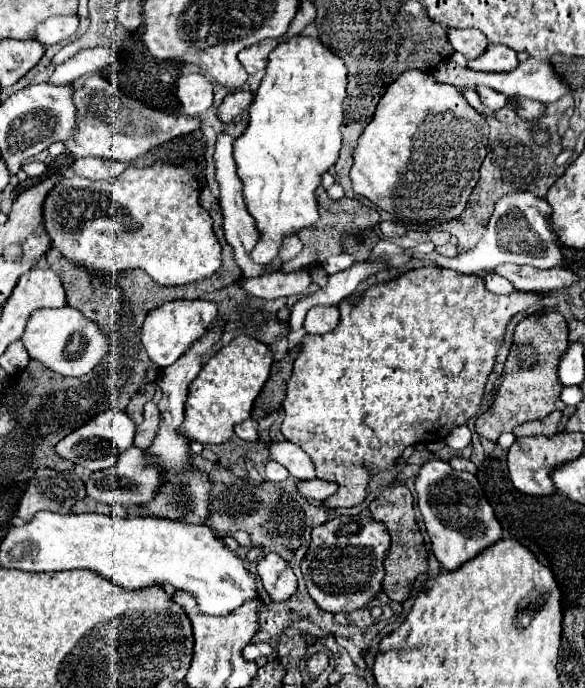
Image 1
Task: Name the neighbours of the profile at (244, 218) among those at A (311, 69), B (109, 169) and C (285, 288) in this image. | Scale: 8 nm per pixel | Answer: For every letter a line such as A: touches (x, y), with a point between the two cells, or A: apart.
A: touches (248, 211)
B: apart
C: touches (261, 275)

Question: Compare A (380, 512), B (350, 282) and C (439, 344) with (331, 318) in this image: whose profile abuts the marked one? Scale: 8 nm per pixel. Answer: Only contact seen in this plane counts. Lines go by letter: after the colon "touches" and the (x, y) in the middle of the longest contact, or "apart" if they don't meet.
A: apart
B: touches (316, 305)
C: touches (328, 331)

